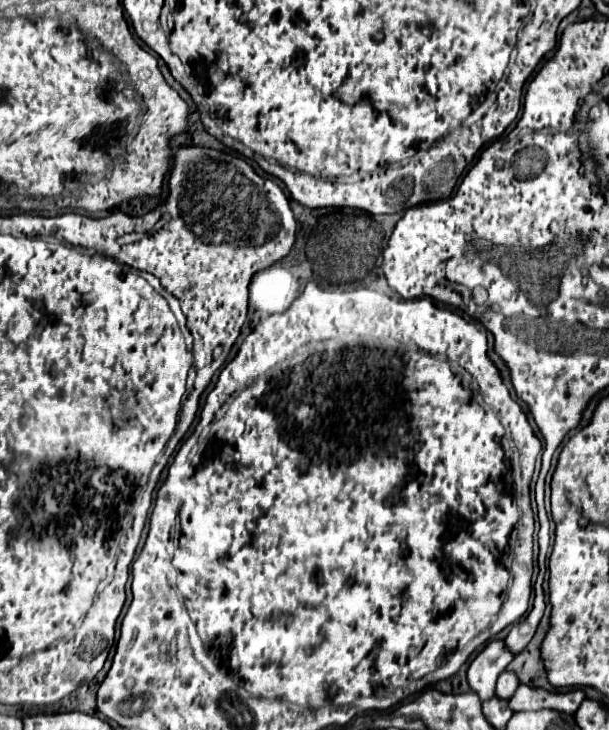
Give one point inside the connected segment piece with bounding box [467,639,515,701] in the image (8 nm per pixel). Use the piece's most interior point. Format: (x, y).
(493, 660)

